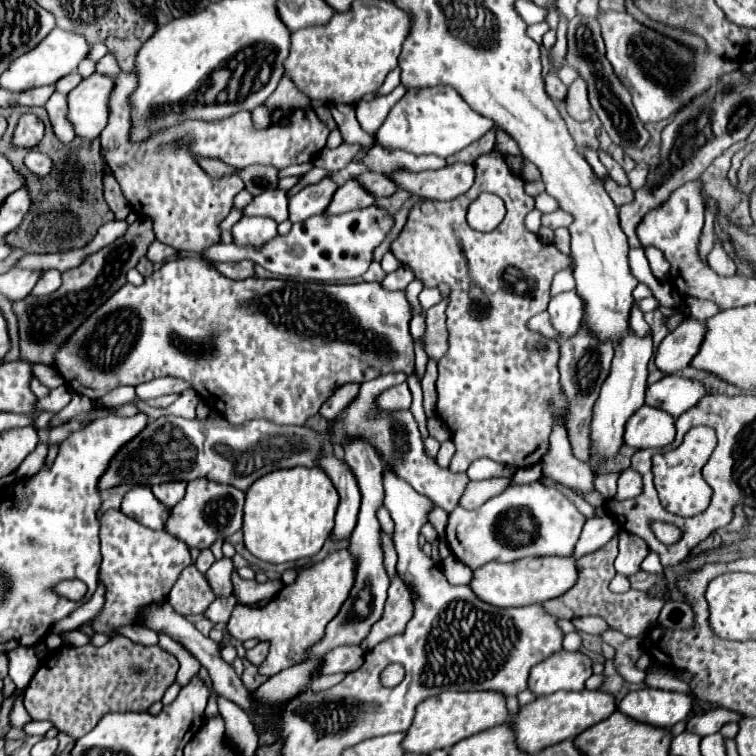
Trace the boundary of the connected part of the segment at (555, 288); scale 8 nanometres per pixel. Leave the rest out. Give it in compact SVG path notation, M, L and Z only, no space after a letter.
M573 262L569 264L567 270L561 270L555 274L553 278L553 286L551 286L551 296L555 296L555 292L567 292L575 288L575 280L573 280Z

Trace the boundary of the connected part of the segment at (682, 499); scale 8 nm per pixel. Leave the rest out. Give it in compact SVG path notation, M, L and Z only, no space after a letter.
M695 426L687 432L685 440L678 448L653 456L653 484L667 512L677 516L697 516L707 508L707 504L711 502L711 488L703 480L701 471L716 445L717 438L712 428Z

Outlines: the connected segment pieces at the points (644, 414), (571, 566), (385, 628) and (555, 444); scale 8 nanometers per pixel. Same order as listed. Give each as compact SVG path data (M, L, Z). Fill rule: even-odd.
M643 404L625 424L625 444L633 448L663 448L675 438L675 416Z
M543 556L543 558L521 558L517 562L491 562L475 570L471 580L473 592L487 604L509 608L509 606L529 606L541 604L551 598L563 596L577 582L577 558L575 556Z
M399 574L393 576L391 586L389 586L389 598L385 602L385 612L381 616L381 620L371 628L371 632L367 634L367 638L361 642L361 648L365 652L369 652L371 648L375 648L379 642L401 634L407 626L407 622L413 616L413 598L411 598L411 590L409 586L399 578Z
M555 424L549 437L549 454L541 462L543 474L571 488L591 492L593 490L593 468L589 462L581 462L573 456L566 430Z

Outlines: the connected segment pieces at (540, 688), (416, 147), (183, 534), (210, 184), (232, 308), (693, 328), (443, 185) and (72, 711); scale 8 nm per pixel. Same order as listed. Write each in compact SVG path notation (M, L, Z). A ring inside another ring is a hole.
M559 650L531 670L529 690L537 696L547 696L557 690L581 690L591 674L589 656L583 652Z
M451 86L431 88L409 88L405 96L391 108L389 116L377 130L375 138L385 148L401 148L413 154L435 154L441 158L453 156L455 152L477 142L493 128L493 122L477 114Z
M193 480L187 484L185 498L169 510L169 518L165 520L163 530L173 538L183 540L189 548L211 548L215 540L225 540L241 528L243 500L245 494L237 488L227 488L225 484L211 484L209 480Z
M121 72L117 76L115 92L111 92L109 124L101 132L101 152L133 210L153 220L157 240L183 252L201 254L205 248L219 244L219 224L231 212L233 198L243 190L243 180L237 176L239 170L251 164L271 164L275 168L287 168L289 164L311 162L325 148L329 136L327 126L319 120L315 110L307 106L293 110L285 126L273 124L269 128L257 130L253 126L251 112L241 110L229 118L213 122L185 120L173 128L151 134L147 140L135 142L129 138L129 98L135 88L135 72ZM197 156L217 158L235 168L235 174L213 178L199 166L199 162L195 160Z
M177 256L165 262L159 270L145 276L145 282L141 286L125 284L119 288L105 304L101 304L55 352L53 356L53 368L63 376L67 386L73 388L73 392L87 396L91 400L99 400L107 392L111 392L117 386L139 386L143 382L173 376L181 378L193 384L193 390L201 394L201 398L215 408L229 424L243 424L255 418L265 418L273 424L305 424L311 416L315 416L325 400L333 396L337 388L343 384L355 382L363 384L367 380L373 380L387 372L405 372L407 376L413 374L415 368L415 350L413 350L413 338L409 334L409 320L413 316L413 308L409 300L405 298L403 290L391 292L381 286L381 282L363 282L363 284L315 284L315 282L285 282L285 280L261 280L261 278L247 278L247 280L229 280L221 276L217 270L213 270L203 258L199 256ZM349 338L355 348L353 356L349 352Z
M685 318L659 346L655 354L655 364L665 374L675 374L683 370L693 356L699 352L699 346L705 338L705 322L697 318Z
M451 164L429 172L399 170L391 176L403 190L425 200L453 200L475 184L475 168L471 164Z
M115 636L105 646L63 646L53 650L47 660L41 662L37 674L25 688L25 708L33 720L51 720L53 726L75 740L95 728L101 716L107 712L145 712L153 702L159 702L169 684L175 682L179 662L173 654L165 652L158 644L144 646L129 638Z

